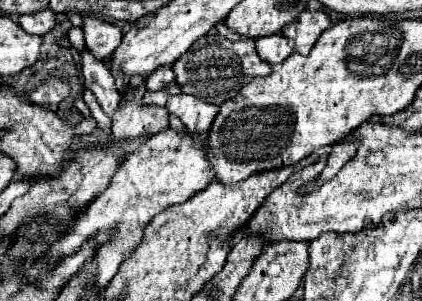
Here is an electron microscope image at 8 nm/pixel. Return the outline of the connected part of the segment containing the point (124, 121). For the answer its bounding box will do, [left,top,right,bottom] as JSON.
[111,84,169,140]

